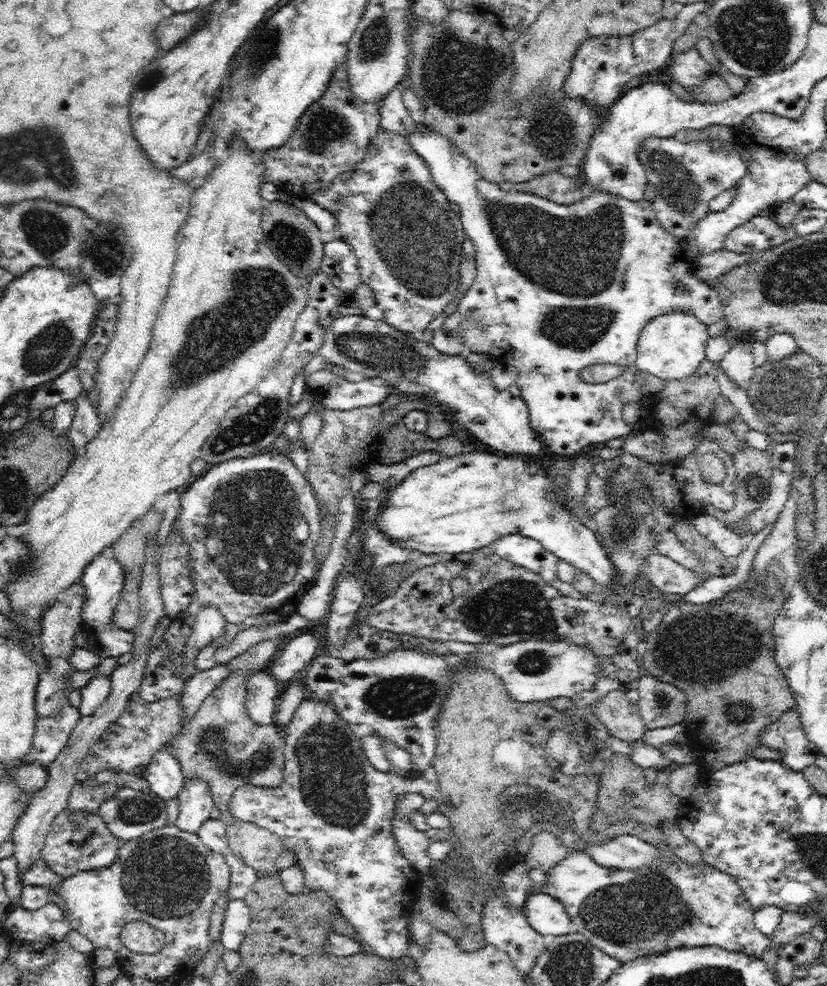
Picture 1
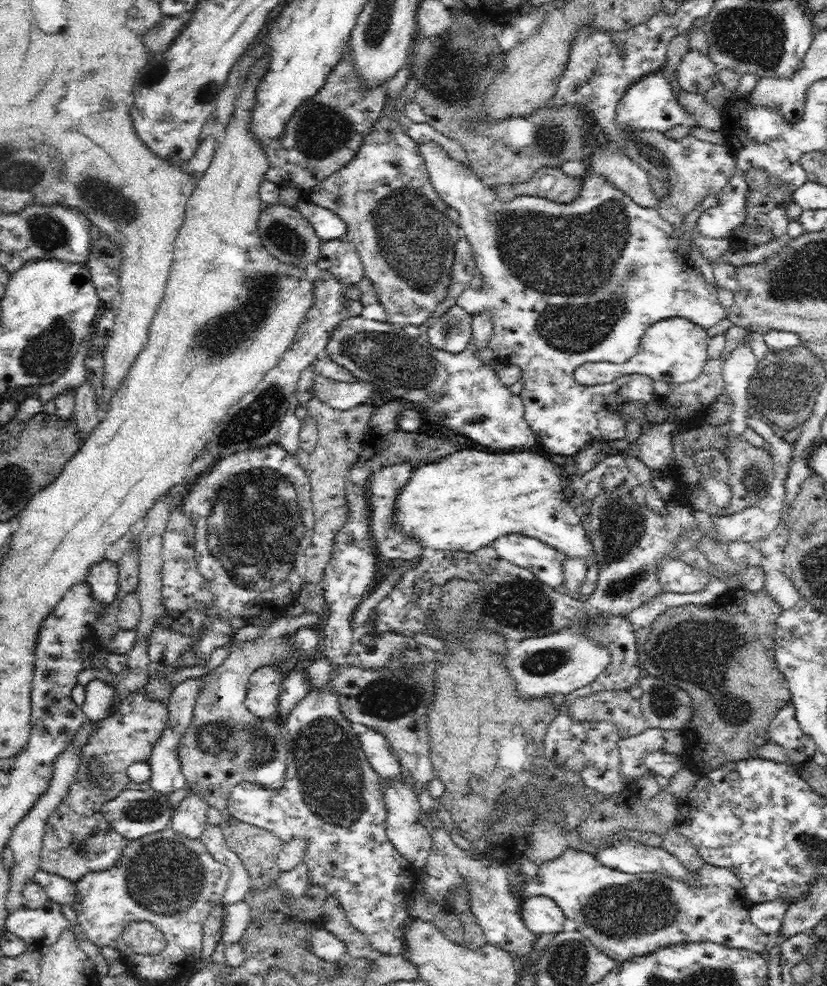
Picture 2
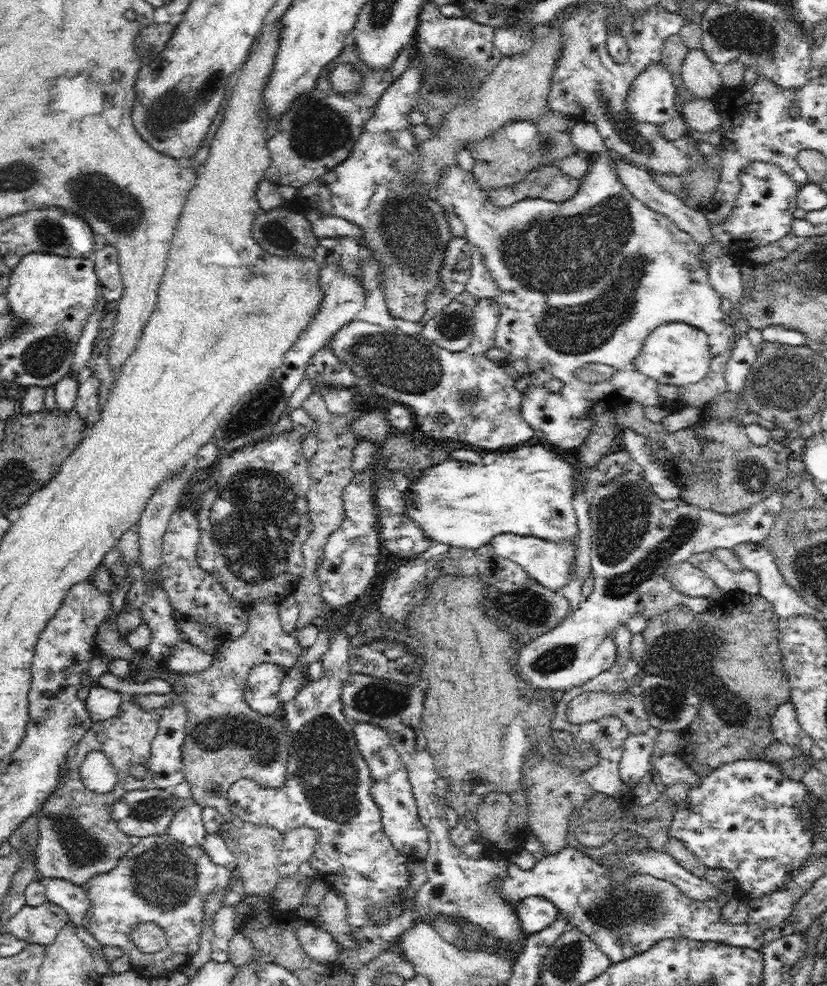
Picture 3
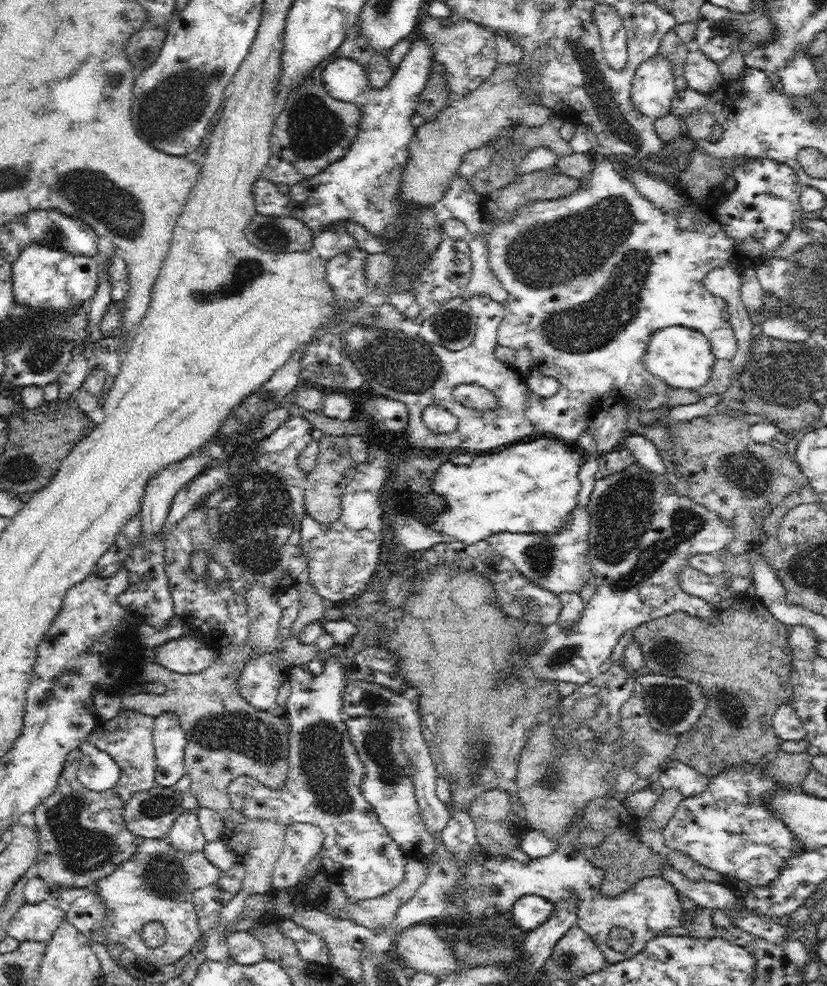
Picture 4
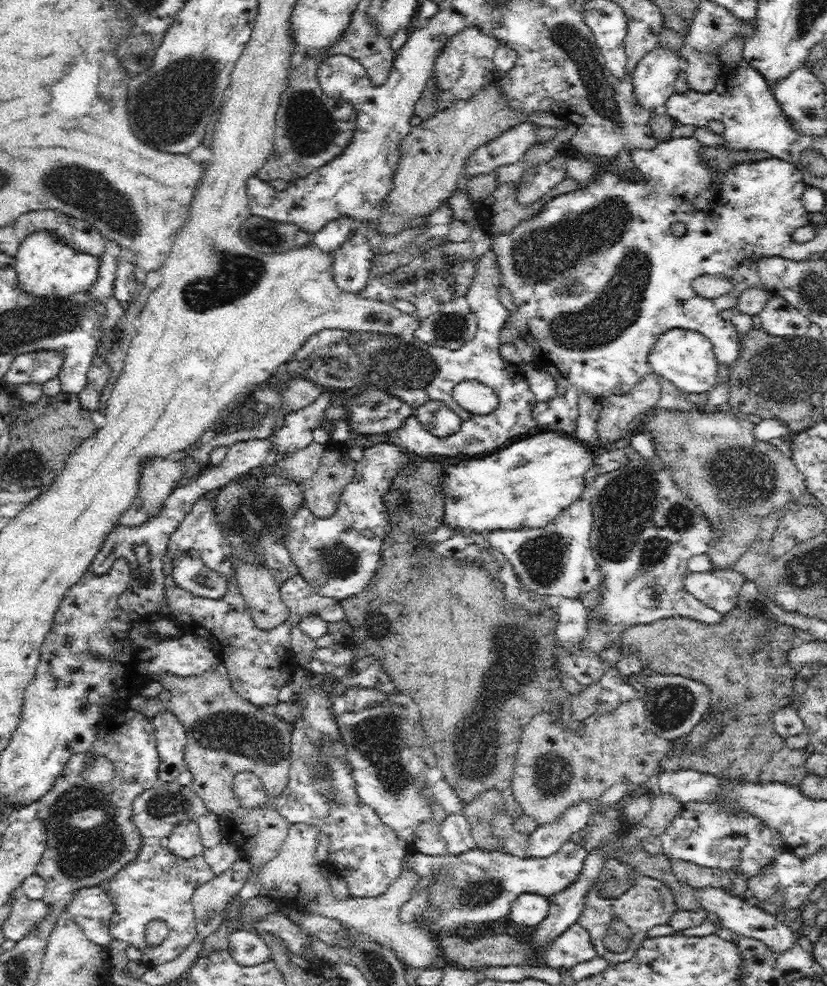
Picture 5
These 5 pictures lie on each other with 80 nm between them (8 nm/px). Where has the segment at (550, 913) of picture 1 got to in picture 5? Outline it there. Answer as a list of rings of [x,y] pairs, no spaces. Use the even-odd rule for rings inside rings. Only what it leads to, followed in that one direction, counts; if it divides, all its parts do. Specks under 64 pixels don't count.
[[[524,893],[512,904],[508,918],[525,927],[540,925],[547,918],[549,905],[549,898],[546,896]]]

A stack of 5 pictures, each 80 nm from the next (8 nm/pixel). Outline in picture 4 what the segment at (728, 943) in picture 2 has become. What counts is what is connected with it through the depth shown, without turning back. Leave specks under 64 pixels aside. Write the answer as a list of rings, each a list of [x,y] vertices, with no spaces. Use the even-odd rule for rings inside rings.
[[[564,839],[558,846],[551,852],[548,856],[540,857],[537,859],[532,859],[529,863],[522,863],[518,860],[512,859],[510,856],[506,855],[490,855],[489,853],[468,853],[465,856],[466,874],[461,880],[458,880],[456,884],[456,893],[458,897],[463,900],[466,904],[465,918],[468,920],[478,918],[484,919],[492,918],[494,914],[509,914],[514,904],[525,895],[535,895],[542,896],[549,902],[556,905],[558,902],[566,901],[572,896],[576,896],[576,903],[578,903],[578,918],[576,926],[580,926],[582,931],[586,932],[592,941],[598,945],[600,951],[604,954],[605,960],[609,965],[617,964],[623,962],[624,960],[629,960],[633,958],[636,954],[644,951],[644,946],[650,940],[656,939],[658,936],[665,935],[665,931],[670,928],[683,928],[688,930],[690,937],[695,938],[724,938],[730,944],[736,944],[738,946],[748,946],[750,942],[756,940],[756,936],[742,932],[734,926],[727,928],[728,932],[723,934],[714,930],[715,925],[712,919],[712,910],[702,909],[698,910],[696,914],[696,920],[694,922],[685,922],[685,917],[690,914],[694,915],[694,910],[688,911],[681,907],[679,902],[679,894],[674,889],[674,885],[667,880],[664,880],[660,875],[645,876],[642,880],[639,880],[632,886],[632,888],[625,890],[624,893],[619,896],[614,896],[614,898],[606,897],[602,892],[600,892],[600,885],[604,882],[605,872],[603,868],[595,867],[586,857],[583,851],[576,848],[573,844],[570,844],[568,840]],[[615,927],[622,927],[630,931],[633,935],[633,942],[628,947],[628,951],[625,953],[616,952],[610,945],[608,945],[609,935]]]

